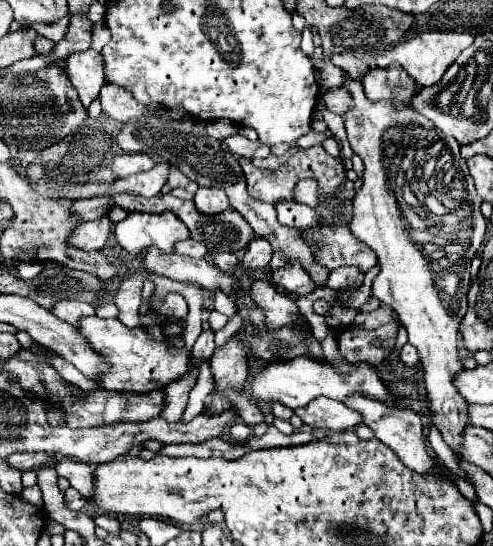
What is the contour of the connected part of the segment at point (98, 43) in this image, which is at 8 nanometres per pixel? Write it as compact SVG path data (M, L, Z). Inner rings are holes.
M104 21L94 23L94 33L92 33L92 45L90 45L90 49L100 51L108 41L110 41L110 29L106 29L106 23Z

